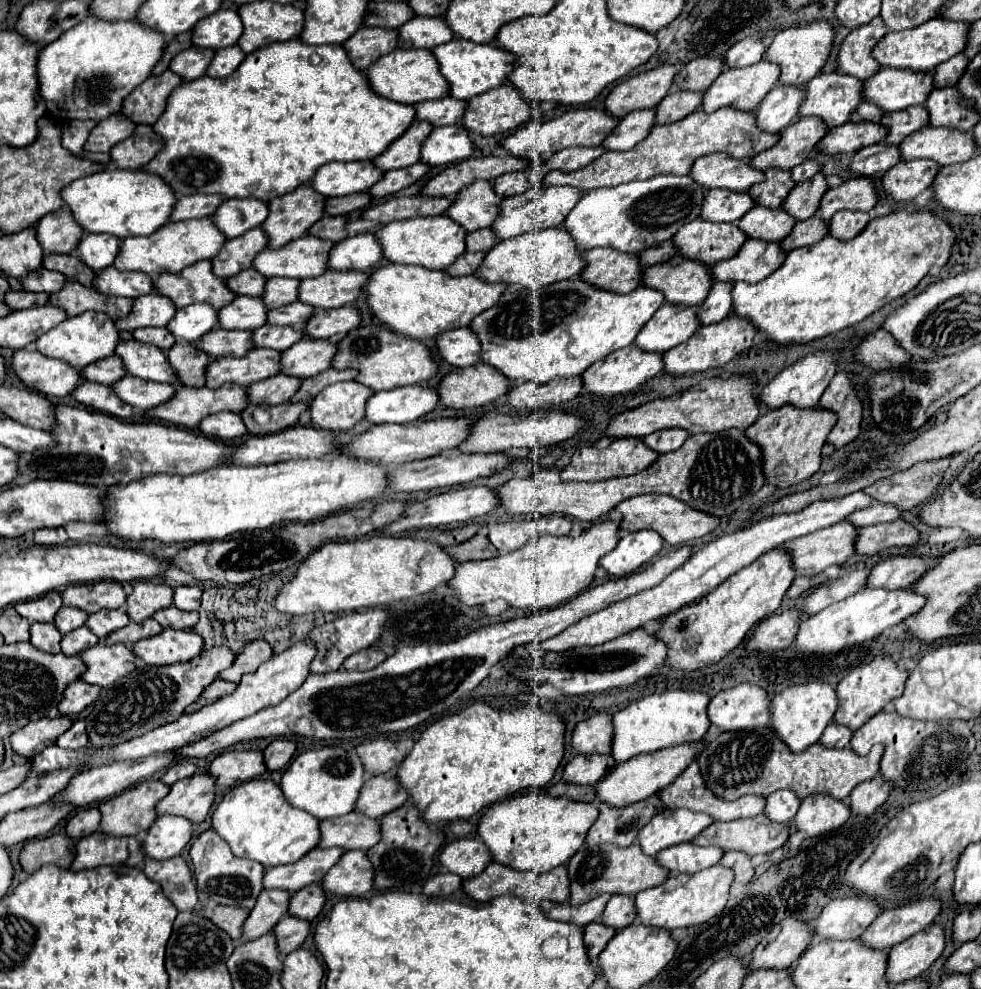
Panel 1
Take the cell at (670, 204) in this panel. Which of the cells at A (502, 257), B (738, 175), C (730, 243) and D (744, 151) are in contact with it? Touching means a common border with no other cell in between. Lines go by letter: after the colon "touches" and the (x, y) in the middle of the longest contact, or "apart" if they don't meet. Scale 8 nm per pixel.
A: touches (572, 238)
B: touches (697, 182)
C: touches (686, 224)
D: touches (637, 179)

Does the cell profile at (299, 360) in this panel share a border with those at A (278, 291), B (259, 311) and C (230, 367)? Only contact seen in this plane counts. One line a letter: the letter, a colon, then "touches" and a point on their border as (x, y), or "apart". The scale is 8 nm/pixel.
A: apart
B: apart
C: touches (280, 361)

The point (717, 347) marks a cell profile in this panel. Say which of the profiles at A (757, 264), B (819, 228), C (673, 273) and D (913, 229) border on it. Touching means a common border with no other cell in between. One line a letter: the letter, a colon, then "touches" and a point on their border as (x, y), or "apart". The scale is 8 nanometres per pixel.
A: apart
B: apart
C: apart
D: touches (748, 320)

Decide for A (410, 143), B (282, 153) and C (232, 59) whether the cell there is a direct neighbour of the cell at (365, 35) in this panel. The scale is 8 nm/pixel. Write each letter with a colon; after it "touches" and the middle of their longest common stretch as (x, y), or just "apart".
A: apart
B: touches (350, 59)
C: apart

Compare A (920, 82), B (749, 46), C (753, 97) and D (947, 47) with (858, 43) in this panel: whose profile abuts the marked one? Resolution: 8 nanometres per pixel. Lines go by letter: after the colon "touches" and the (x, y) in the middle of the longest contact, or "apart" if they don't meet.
A: touches (873, 74)
B: apart
C: apart
D: touches (873, 48)

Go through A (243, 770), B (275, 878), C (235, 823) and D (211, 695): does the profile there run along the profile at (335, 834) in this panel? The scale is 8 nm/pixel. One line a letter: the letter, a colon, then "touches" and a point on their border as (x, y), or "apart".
A: apart
B: touches (332, 847)
C: touches (320, 833)
D: apart

